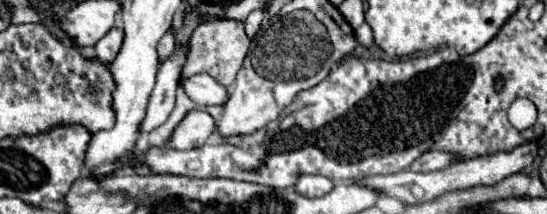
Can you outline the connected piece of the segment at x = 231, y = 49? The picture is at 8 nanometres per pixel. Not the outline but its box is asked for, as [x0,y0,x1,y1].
[181,18,251,95]

